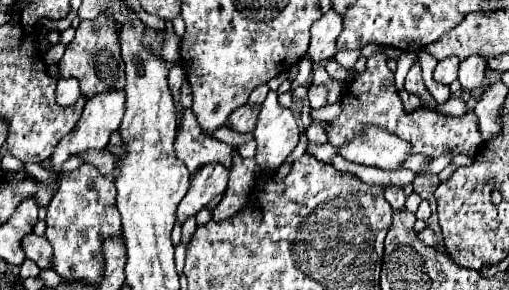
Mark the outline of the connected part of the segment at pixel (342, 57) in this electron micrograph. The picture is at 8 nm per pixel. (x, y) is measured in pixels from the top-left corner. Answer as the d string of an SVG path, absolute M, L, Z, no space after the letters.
M349 50L349 52L337 52L335 54L335 60L349 72L349 78L345 80L345 84L351 84L353 82L353 76L355 76L355 62L359 60L361 52L359 50Z

